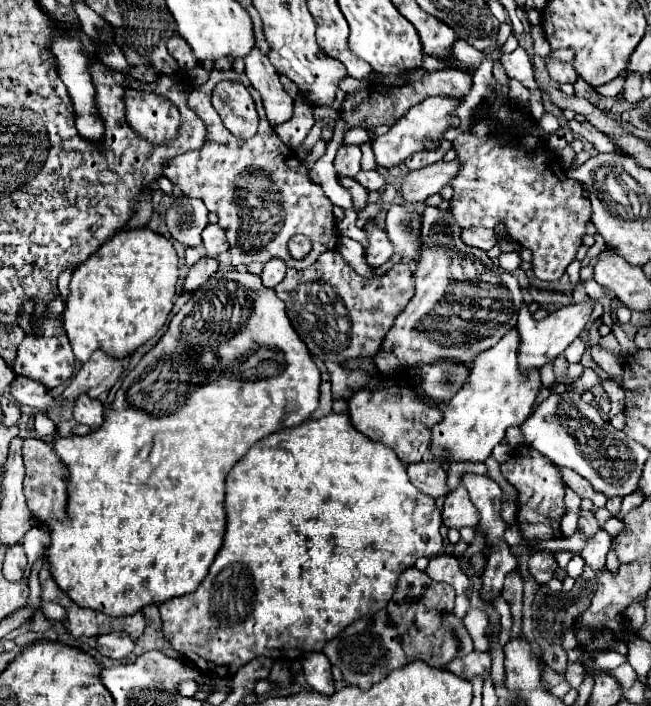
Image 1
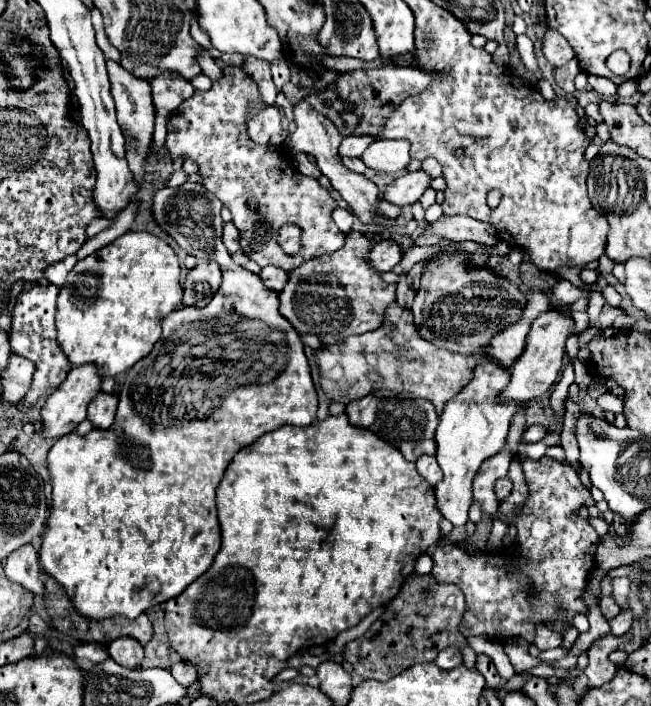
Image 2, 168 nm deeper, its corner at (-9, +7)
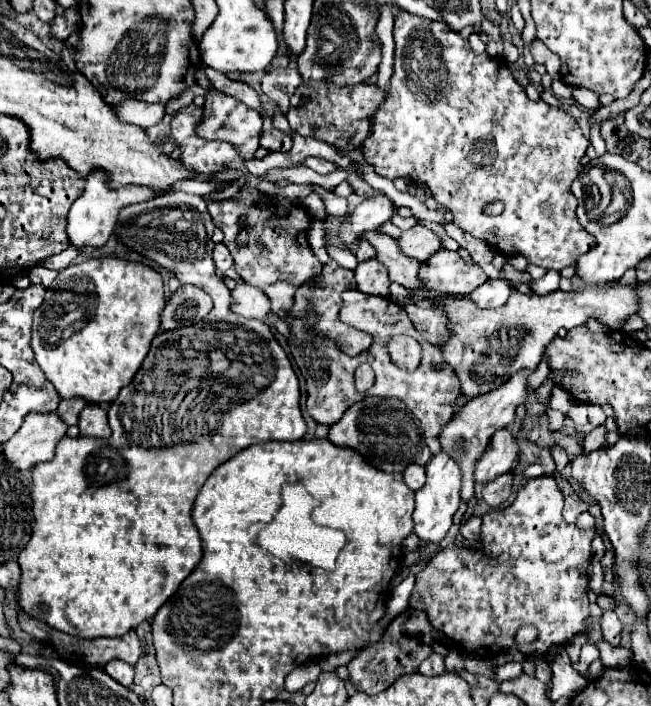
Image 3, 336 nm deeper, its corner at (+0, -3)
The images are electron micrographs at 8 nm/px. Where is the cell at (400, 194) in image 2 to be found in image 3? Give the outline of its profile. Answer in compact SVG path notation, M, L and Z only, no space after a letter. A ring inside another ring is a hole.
M384 193L364 199L356 207L356 211L348 215L348 221L340 227L340 239L344 243L352 243L364 231L372 231L372 229L380 227L382 223L390 221L394 211L396 211L394 201Z

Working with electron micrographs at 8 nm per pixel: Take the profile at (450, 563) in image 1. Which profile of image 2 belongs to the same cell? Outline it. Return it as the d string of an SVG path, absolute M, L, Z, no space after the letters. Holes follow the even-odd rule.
M543 457L539 461L523 459L521 465L529 487L529 499L521 507L521 515L515 517L518 553L510 554L521 555L529 565L522 569L515 565L523 561L518 557L495 557L499 558L496 565L493 555L487 556L487 552L469 554L453 543L439 545L431 555L431 575L435 581L455 583L463 589L465 615L459 625L463 635L493 639L523 637L527 643L533 643L537 625L553 625L553 631L563 633L577 613L587 615L583 593L587 577L597 565L595 547L599 535L577 509L585 509L585 501L591 493L569 463ZM559 611L565 611L563 621L557 615Z

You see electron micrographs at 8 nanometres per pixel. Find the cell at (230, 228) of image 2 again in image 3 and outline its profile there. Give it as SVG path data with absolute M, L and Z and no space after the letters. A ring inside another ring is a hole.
M216 243L214 247L214 263L216 263L216 271L224 273L226 269L232 267L232 255L228 251L228 247L224 243Z

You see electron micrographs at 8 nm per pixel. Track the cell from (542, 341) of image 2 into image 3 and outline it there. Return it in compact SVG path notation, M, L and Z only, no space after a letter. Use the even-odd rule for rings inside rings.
M518 371L518 375L512 375L506 383L502 383L502 387L498 387L498 389L486 393L486 395L478 395L478 397L470 399L470 403L466 403L462 407L462 411L458 411L452 417L452 421L442 429L442 433L440 433L442 449L448 455L452 455L462 467L462 475L464 475L464 479L462 479L462 501L464 503L470 503L470 499L474 497L472 471L474 471L474 463L478 461L478 457L486 449L486 443L490 441L490 437L498 429L504 429L514 421L516 407L520 403L526 403L526 399L530 397L528 375L530 375L530 371Z

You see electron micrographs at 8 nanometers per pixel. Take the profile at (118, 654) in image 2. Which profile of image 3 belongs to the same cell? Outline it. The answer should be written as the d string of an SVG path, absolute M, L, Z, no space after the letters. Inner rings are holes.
M112 659L112 663L106 663L104 671L106 671L112 679L116 679L118 683L122 683L122 685L126 685L126 687L130 687L132 681L134 681L134 667L128 665L128 663L122 663L122 661L118 661L118 659Z

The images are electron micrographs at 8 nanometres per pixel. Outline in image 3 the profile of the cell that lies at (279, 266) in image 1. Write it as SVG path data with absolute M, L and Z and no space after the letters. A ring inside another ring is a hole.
M238 281L232 291L232 311L246 319L264 319L270 313L270 299L262 289Z

